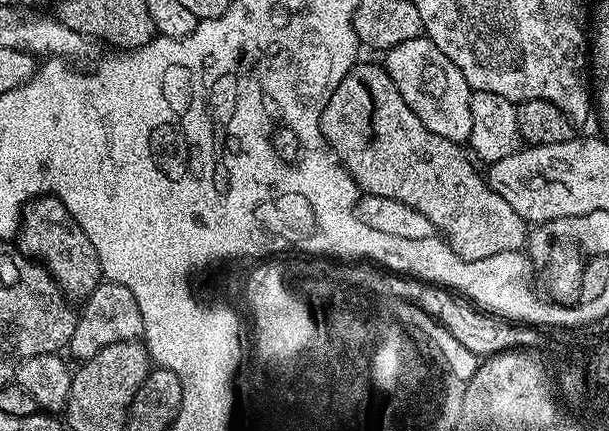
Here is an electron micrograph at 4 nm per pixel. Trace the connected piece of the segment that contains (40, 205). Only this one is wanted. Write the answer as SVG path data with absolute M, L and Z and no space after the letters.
M42 195L22 208L16 247L30 259L37 259L58 282L62 294L71 301L85 301L103 282L102 263L92 241L88 241L88 233L80 229L72 213L68 213L66 206L55 195Z

